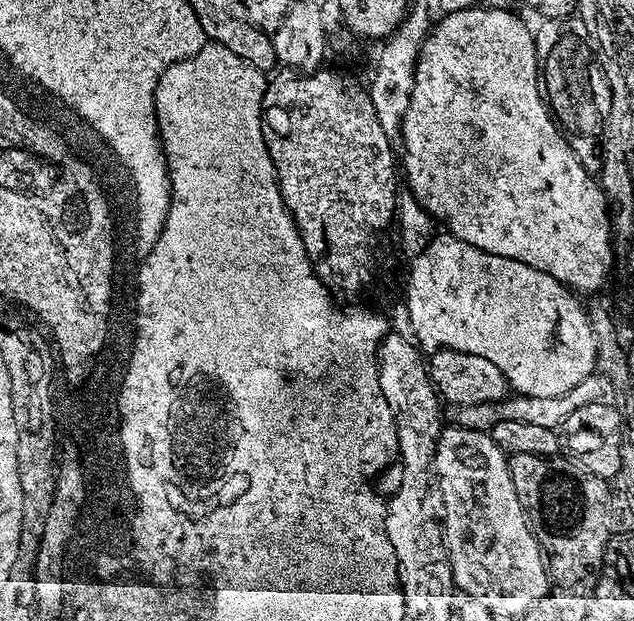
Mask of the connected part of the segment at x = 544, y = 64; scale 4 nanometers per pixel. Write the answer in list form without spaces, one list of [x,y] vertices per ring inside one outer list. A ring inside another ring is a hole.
[[[580,18],[544,19],[540,24],[534,31],[540,90],[556,126],[570,149],[574,149],[578,161],[582,161],[587,171],[599,172],[604,129],[612,104],[612,90],[604,68],[598,62],[586,25]]]

